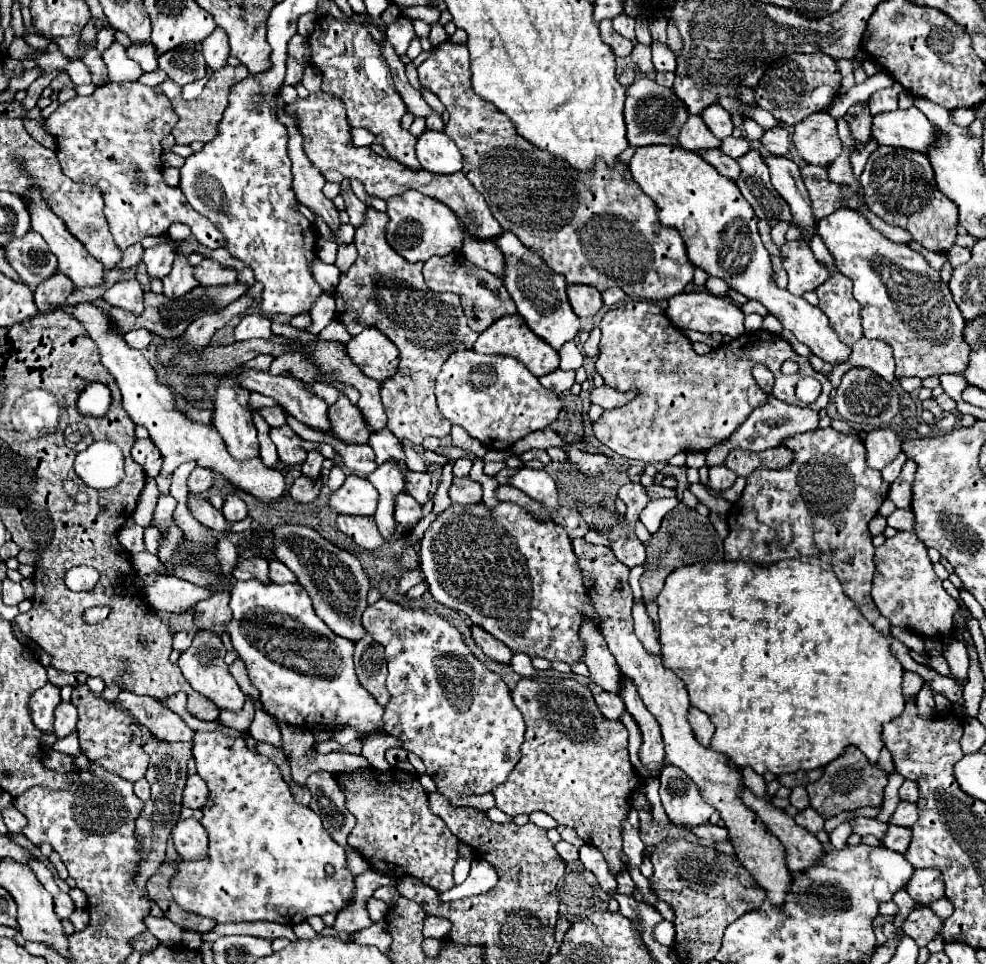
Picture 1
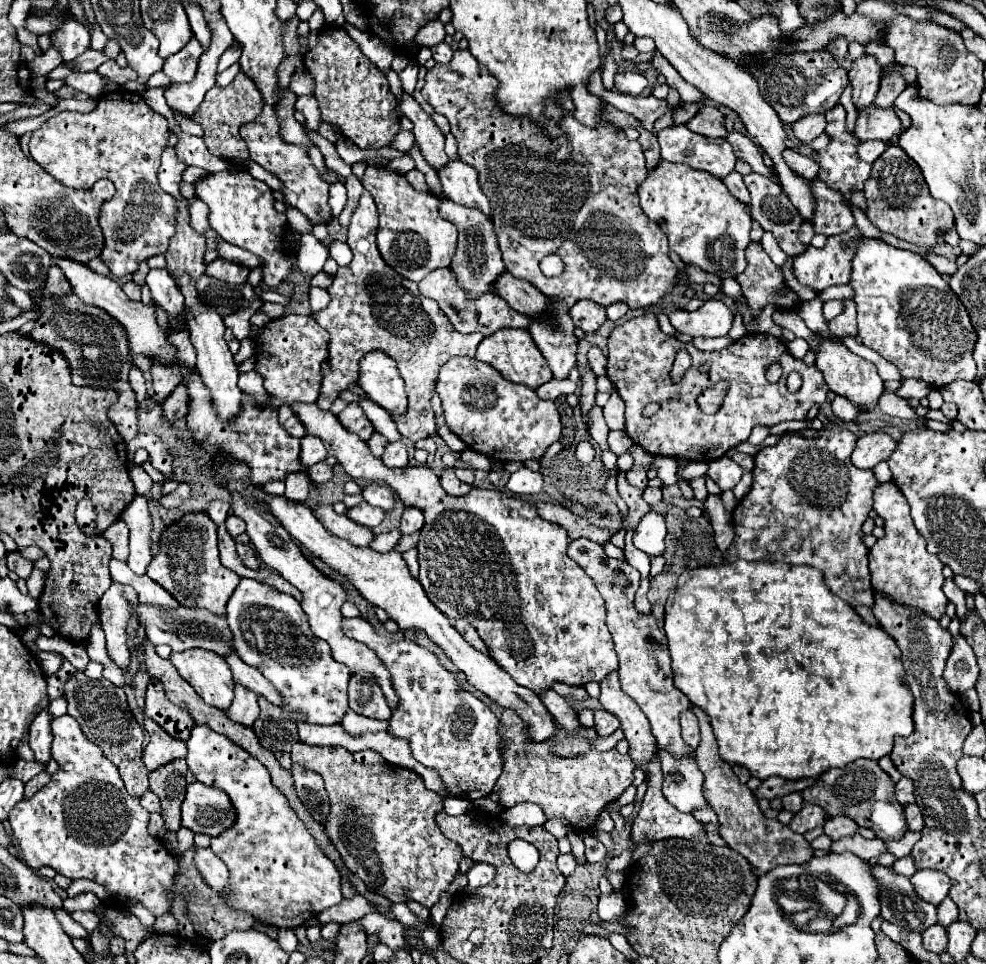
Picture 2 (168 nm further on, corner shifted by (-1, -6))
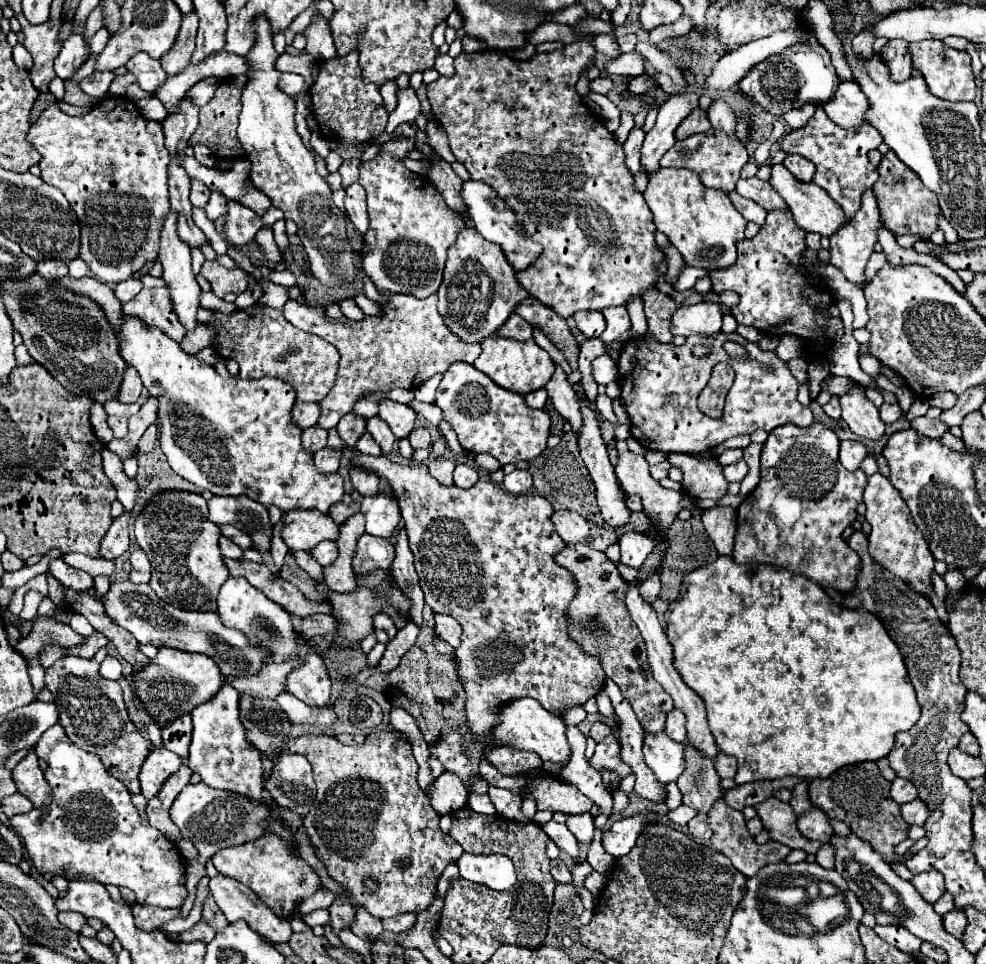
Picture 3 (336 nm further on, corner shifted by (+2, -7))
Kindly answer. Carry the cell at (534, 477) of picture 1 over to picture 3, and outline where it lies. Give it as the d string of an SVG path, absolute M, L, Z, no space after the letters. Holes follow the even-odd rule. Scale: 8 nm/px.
M516 469L516 471L512 471L510 475L504 477L502 485L510 493L516 493L516 495L526 493L526 491L532 489L532 477L530 477L530 473L526 469Z

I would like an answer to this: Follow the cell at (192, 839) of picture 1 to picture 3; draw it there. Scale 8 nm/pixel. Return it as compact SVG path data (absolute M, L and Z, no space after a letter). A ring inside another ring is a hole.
M218 875L218 877L212 877L210 879L210 893L212 893L216 905L220 907L220 911L226 915L228 923L234 923L238 919L244 919L250 925L250 929L258 931L258 935L262 939L266 939L266 943L270 943L270 945L288 943L288 939L292 935L292 929L290 929L288 919L282 919L282 917L274 915L262 901L258 901L256 893L250 887L234 881L234 879L226 877L226 875Z

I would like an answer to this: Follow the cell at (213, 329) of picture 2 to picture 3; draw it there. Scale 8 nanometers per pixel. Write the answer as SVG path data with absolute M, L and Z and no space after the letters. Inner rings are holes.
M170 209L170 213L168 213L166 219L164 219L164 227L162 227L158 261L160 261L162 267L164 267L162 279L166 281L168 291L170 291L170 295L172 295L174 311L178 313L182 325L184 325L188 331L192 331L192 329L198 325L196 311L200 309L200 307L198 307L198 297L200 297L202 289L200 289L200 285L196 283L196 279L194 279L194 275L192 275L192 269L190 269L190 247L178 237L178 233L176 233L176 223L178 223L178 217L174 217L174 209Z

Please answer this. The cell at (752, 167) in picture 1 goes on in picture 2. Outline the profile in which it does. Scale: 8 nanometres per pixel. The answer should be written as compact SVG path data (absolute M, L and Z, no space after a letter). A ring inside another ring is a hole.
M751 172L751 174L747 174L743 180L745 180L745 186L747 186L749 194L751 194L751 204L749 204L749 214L751 214L751 218L753 218L755 222L759 222L759 224L763 226L763 230L771 232L771 234L777 238L777 242L779 242L779 246L781 246L781 250L783 250L785 254L791 254L791 256L801 254L801 252L807 248L807 246L801 244L799 238L797 238L797 232L799 232L799 226L801 226L803 218L801 218L801 214L793 208L791 200L783 194L781 188L777 188L775 182L767 180L765 176L759 176L759 174Z

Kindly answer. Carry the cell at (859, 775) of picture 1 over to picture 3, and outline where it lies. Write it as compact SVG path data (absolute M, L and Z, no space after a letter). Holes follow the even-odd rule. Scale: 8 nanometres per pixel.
M874 761L846 765L826 779L810 781L810 801L828 817L846 823L860 839L868 841L886 863L898 863L894 847L908 839L908 825L900 815L900 805L890 797L890 781L886 781Z

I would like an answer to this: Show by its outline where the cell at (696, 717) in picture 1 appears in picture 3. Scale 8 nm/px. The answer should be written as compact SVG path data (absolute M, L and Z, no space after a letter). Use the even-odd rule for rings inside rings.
M672 709L666 715L666 725L664 731L670 739L674 739L676 743L682 743L686 739L686 717L682 717L682 713L678 713L678 709Z

